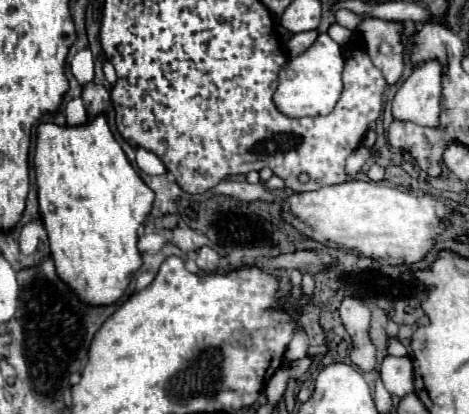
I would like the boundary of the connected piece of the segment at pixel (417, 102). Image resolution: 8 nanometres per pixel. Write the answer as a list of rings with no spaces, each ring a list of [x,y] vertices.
[[[428,61],[414,69],[410,77],[398,85],[392,101],[392,117],[424,127],[436,127],[442,111],[440,75],[442,67],[438,61]]]

